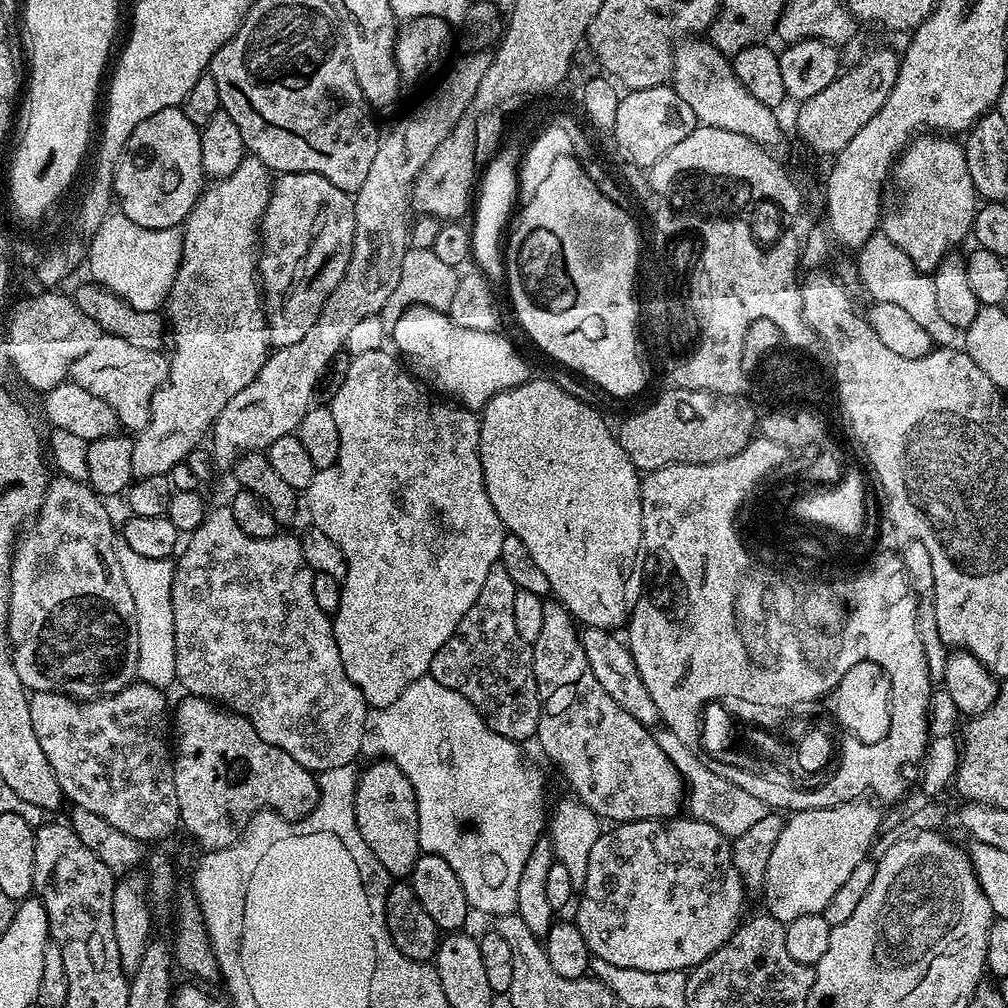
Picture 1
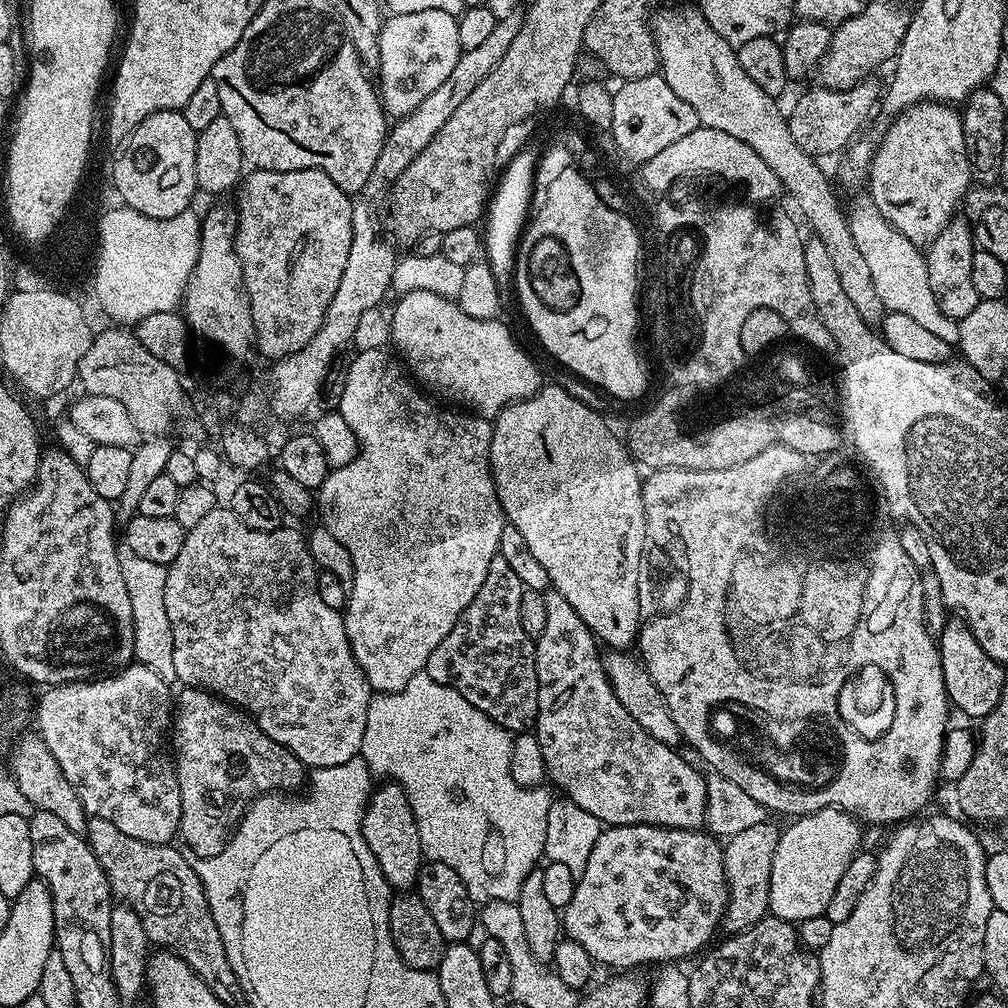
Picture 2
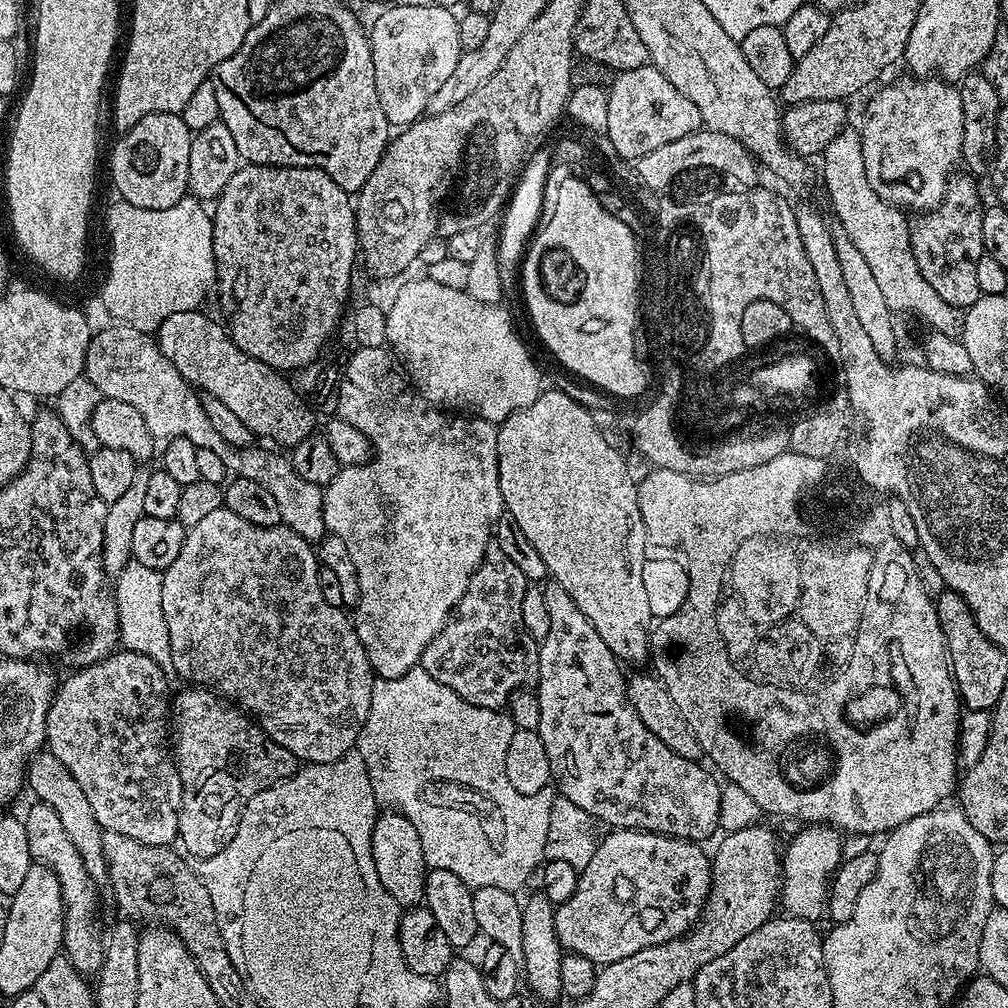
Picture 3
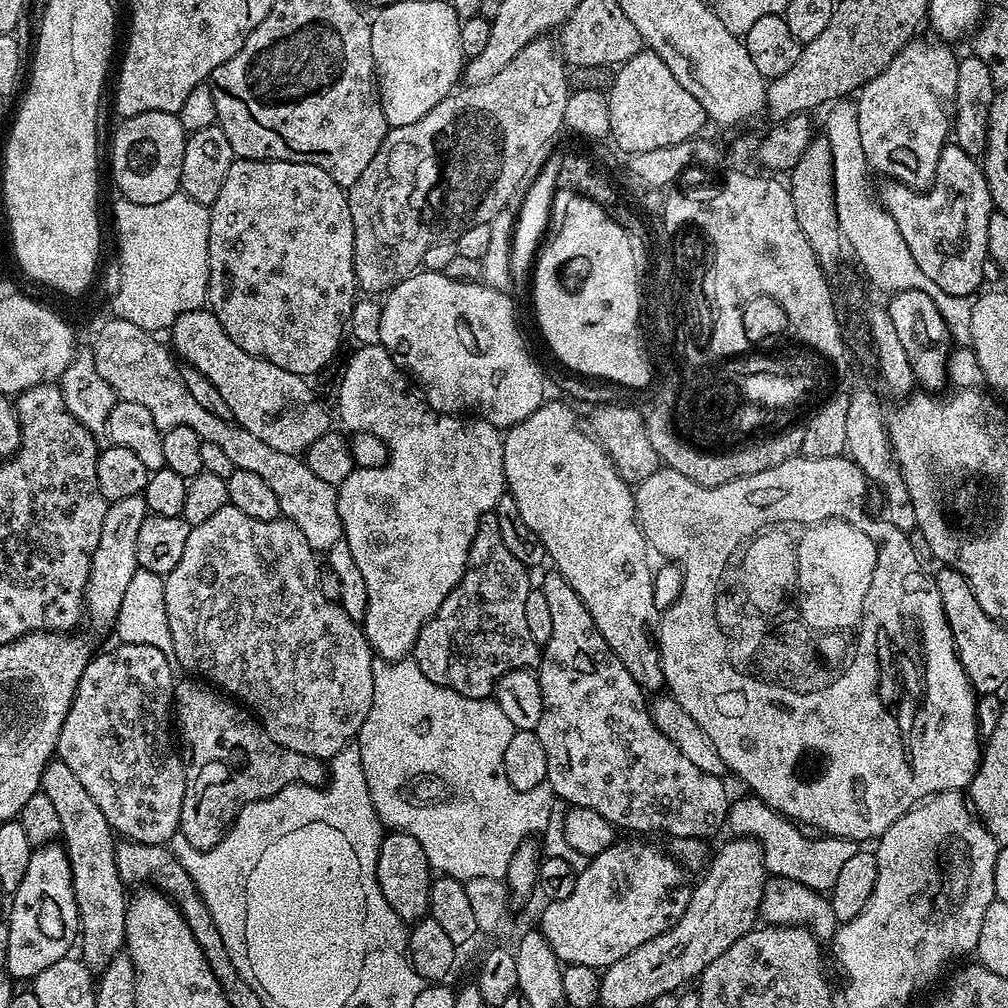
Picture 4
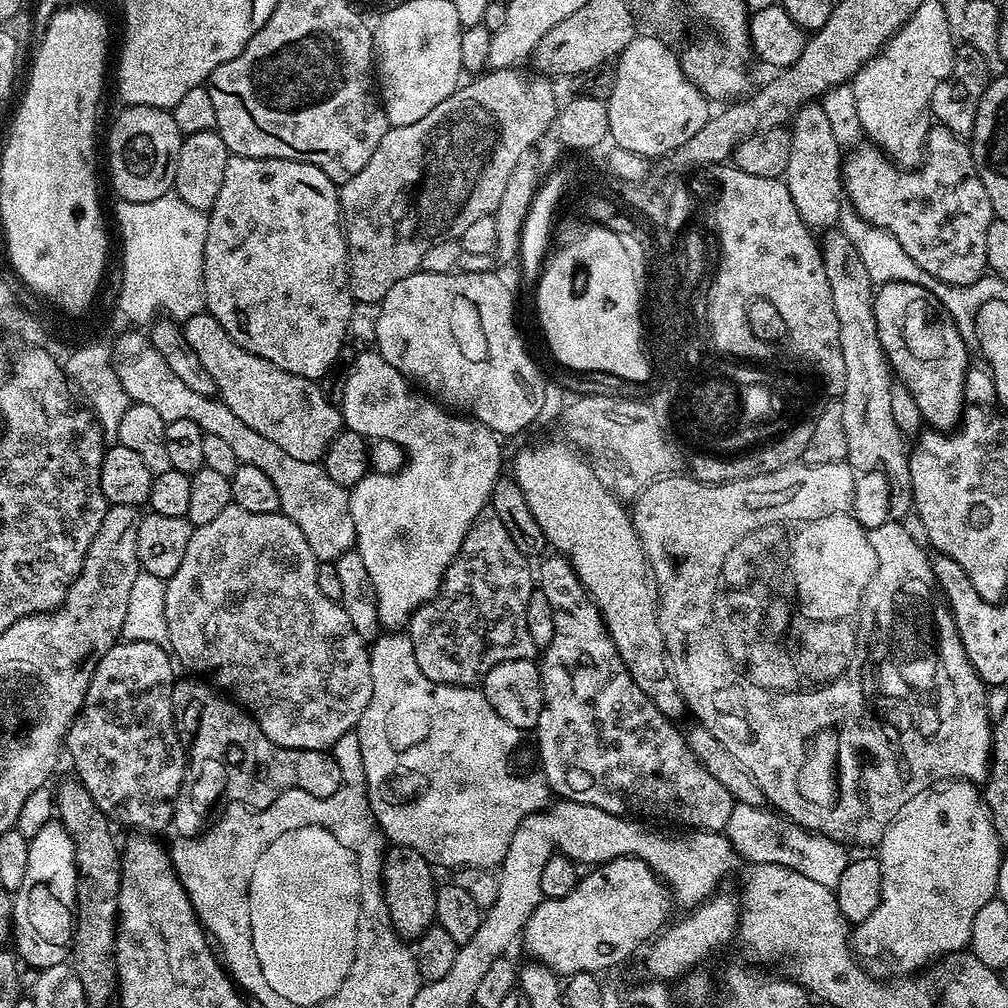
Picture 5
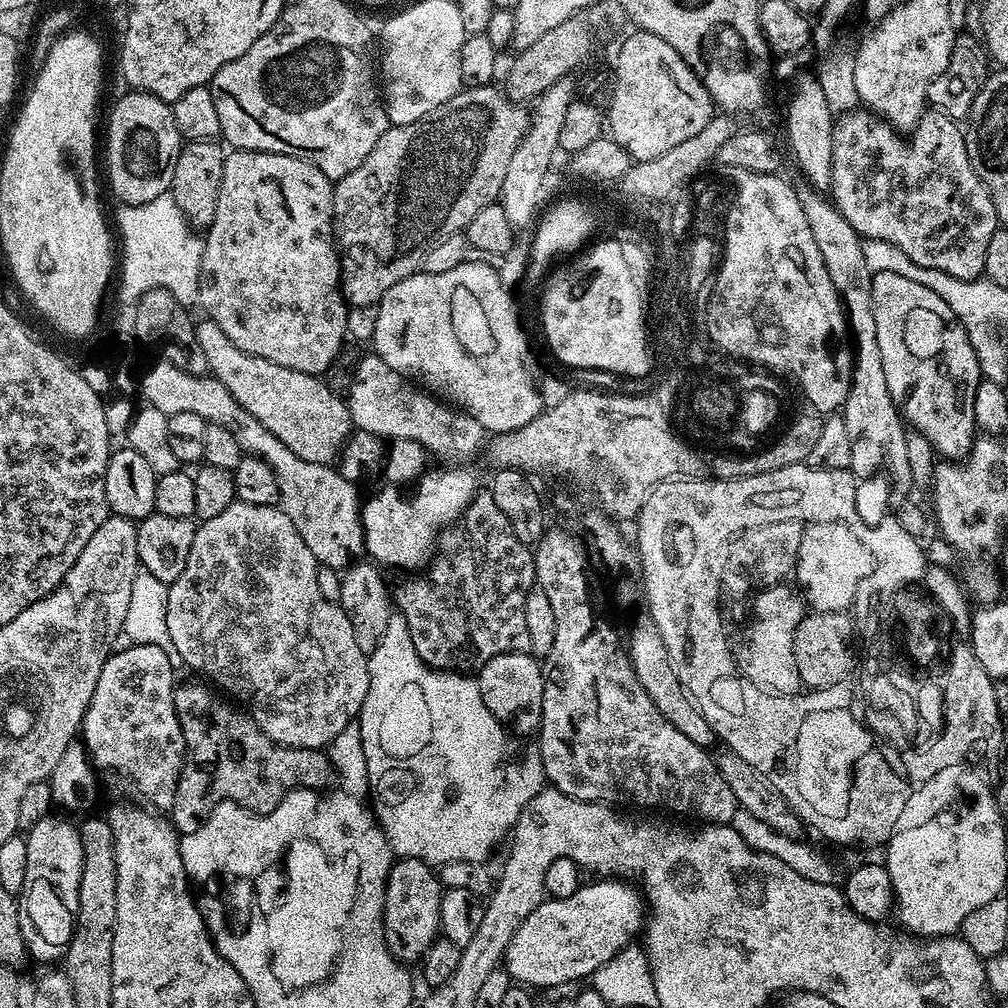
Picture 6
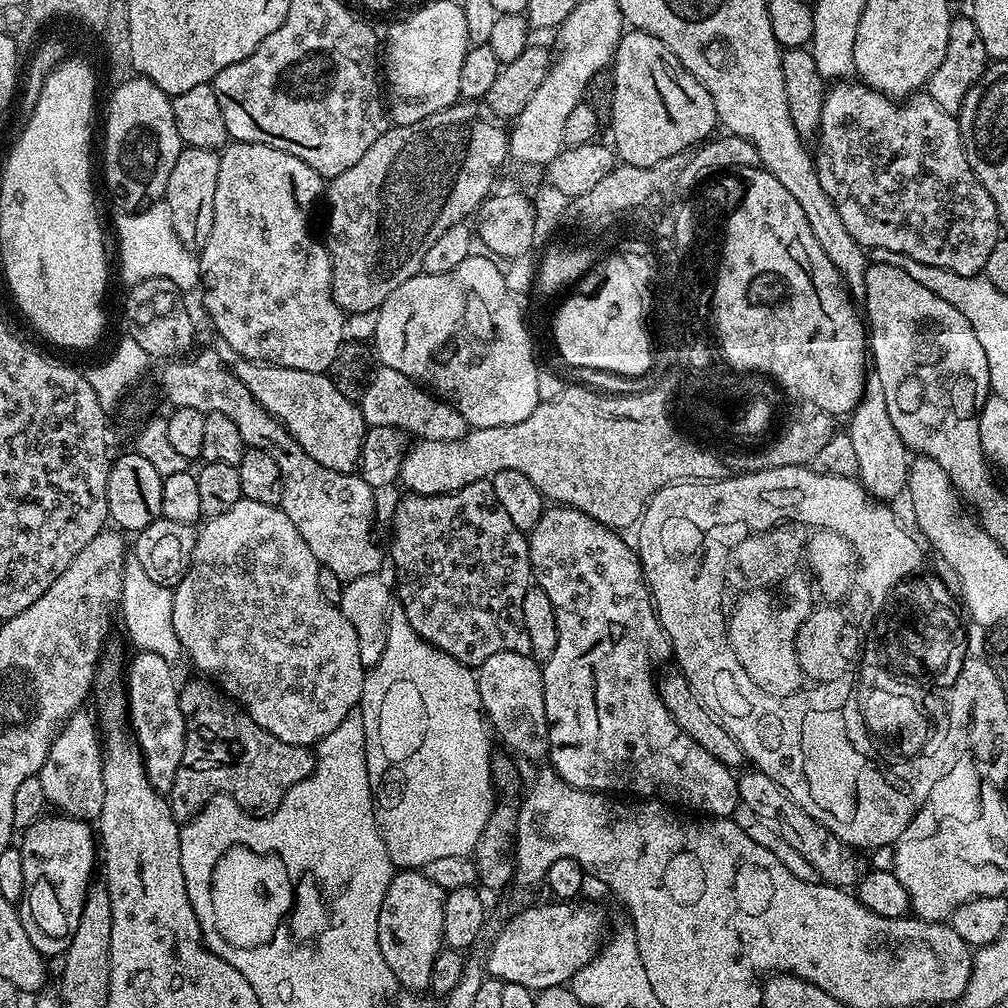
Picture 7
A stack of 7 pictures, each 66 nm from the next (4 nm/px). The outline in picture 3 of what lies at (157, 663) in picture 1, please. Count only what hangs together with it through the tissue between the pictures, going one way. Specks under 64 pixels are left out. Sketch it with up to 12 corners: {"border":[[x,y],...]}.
{"border":[[161,569],[115,577],[120,644],[172,667]]}

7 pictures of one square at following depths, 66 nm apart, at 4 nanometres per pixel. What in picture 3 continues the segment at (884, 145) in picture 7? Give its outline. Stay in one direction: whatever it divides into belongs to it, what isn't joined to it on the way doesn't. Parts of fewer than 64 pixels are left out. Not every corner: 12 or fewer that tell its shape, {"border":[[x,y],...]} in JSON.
{"border":[[960,170],[944,200],[913,215],[922,278],[966,310],[982,295],[977,181]]}

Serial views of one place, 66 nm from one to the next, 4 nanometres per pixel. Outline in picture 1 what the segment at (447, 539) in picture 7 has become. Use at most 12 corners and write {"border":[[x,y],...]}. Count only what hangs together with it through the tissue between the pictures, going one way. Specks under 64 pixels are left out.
{"border":[[486,574],[430,675],[502,738],[535,737],[514,578]]}

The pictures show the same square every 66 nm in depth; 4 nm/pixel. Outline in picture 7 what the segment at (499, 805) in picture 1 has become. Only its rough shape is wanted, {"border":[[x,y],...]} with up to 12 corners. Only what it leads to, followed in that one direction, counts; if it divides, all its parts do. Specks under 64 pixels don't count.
{"border":[[399,602],[358,711],[393,865],[498,803],[476,672]]}

